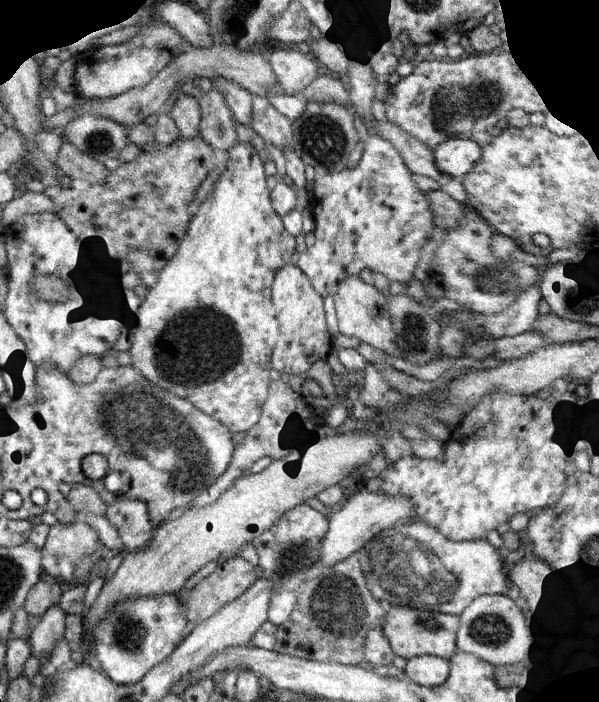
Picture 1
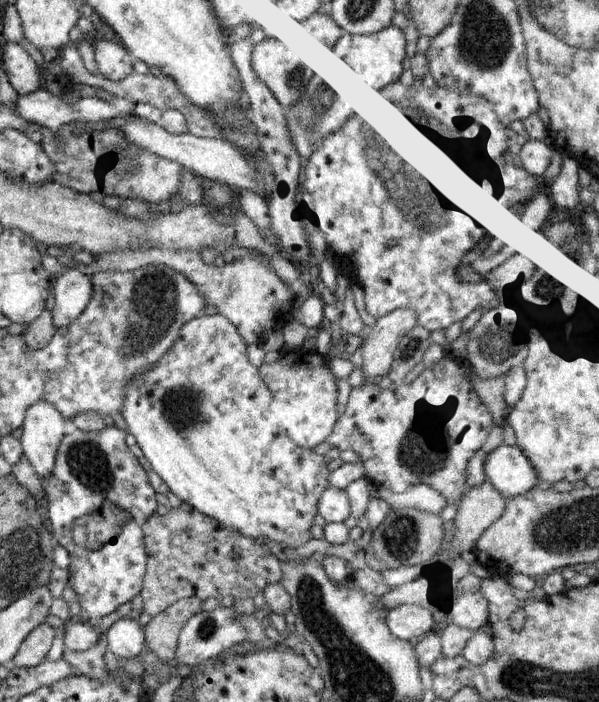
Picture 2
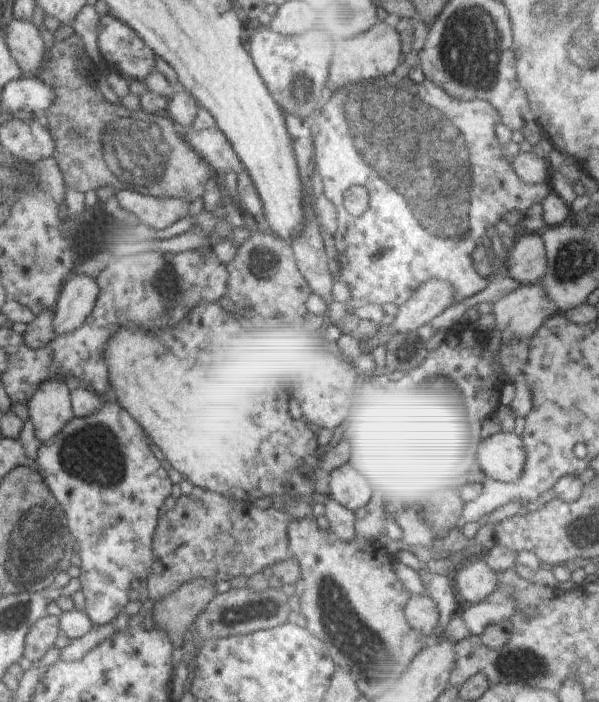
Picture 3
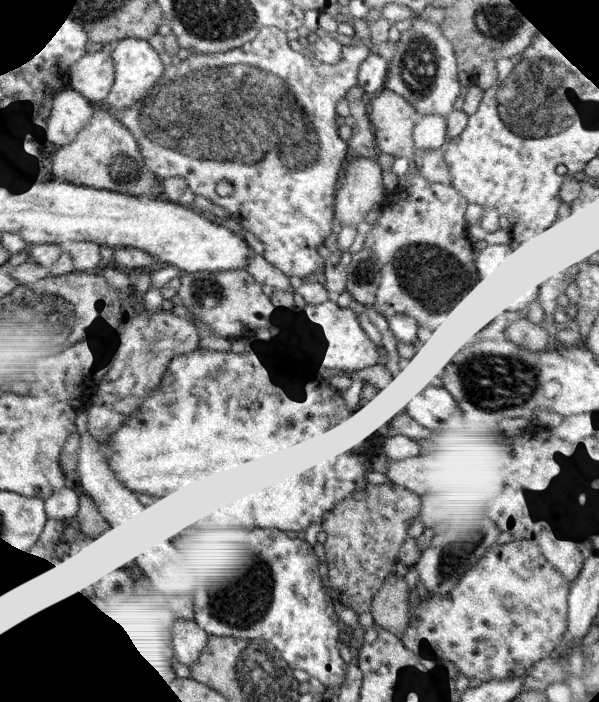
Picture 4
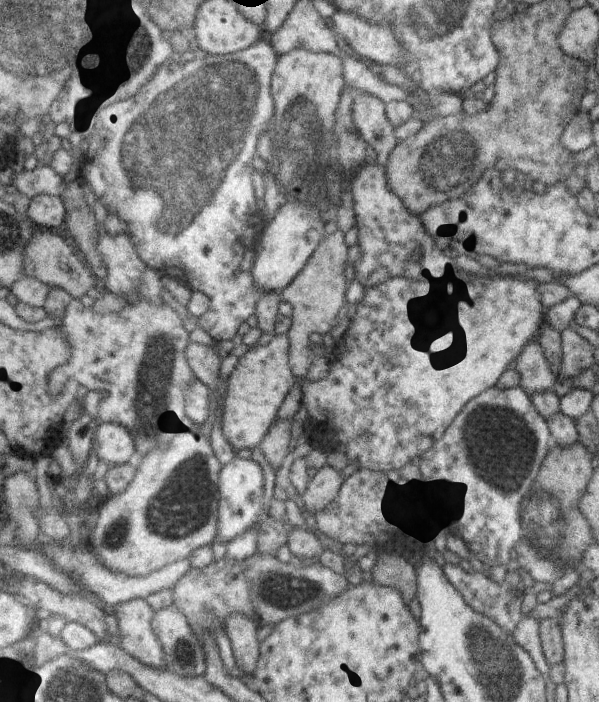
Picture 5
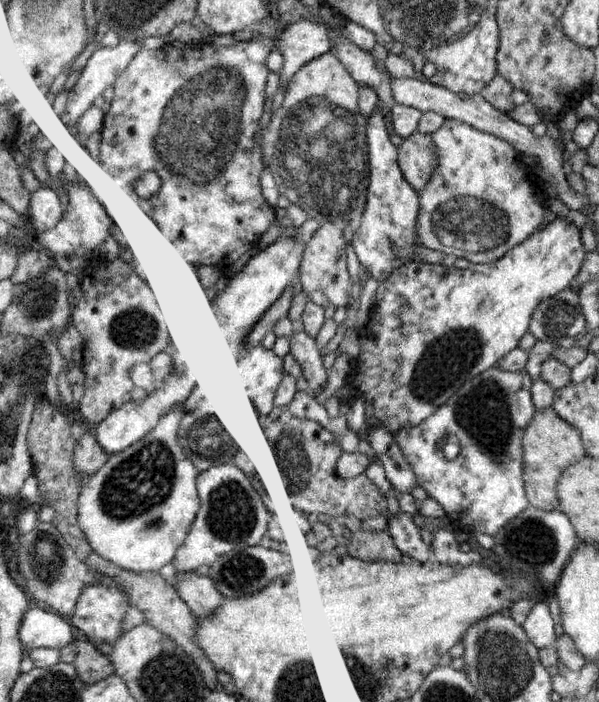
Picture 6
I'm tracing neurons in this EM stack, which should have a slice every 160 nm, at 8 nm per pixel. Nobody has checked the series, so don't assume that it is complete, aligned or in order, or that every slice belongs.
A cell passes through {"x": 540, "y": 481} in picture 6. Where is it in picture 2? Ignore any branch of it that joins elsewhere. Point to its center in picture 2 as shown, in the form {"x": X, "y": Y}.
{"x": 1, "y": 561}

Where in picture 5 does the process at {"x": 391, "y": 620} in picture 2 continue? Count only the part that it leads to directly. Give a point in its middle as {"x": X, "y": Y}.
{"x": 183, "y": 654}

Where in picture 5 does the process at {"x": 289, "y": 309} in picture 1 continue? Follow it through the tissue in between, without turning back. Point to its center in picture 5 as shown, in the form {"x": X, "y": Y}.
{"x": 254, "y": 391}

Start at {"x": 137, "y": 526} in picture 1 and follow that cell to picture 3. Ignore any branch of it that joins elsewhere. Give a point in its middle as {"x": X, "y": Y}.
{"x": 79, "y": 299}

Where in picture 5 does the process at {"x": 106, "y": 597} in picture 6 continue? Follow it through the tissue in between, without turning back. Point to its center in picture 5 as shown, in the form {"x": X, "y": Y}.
{"x": 134, "y": 635}

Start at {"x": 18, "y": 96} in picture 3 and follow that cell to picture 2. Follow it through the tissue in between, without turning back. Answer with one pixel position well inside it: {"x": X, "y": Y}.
{"x": 50, "y": 111}

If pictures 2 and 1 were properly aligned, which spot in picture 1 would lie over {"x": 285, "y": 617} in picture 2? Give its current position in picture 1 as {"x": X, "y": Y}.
{"x": 193, "y": 112}

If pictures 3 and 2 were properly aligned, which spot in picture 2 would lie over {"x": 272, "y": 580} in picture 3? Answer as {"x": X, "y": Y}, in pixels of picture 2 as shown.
{"x": 265, "y": 589}

